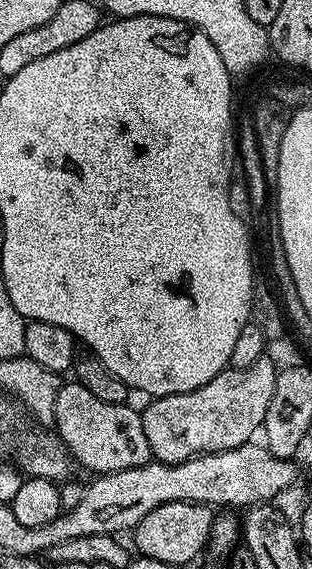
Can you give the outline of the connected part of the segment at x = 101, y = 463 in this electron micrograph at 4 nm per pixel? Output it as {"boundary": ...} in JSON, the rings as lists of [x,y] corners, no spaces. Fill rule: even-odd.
{"boundary":[[[63,382],[54,402],[53,430],[62,438],[71,460],[78,461],[98,475],[111,475],[124,469],[136,469],[151,462],[148,437],[144,437],[141,414],[128,404],[102,399],[97,391],[90,391],[83,383]]]}

